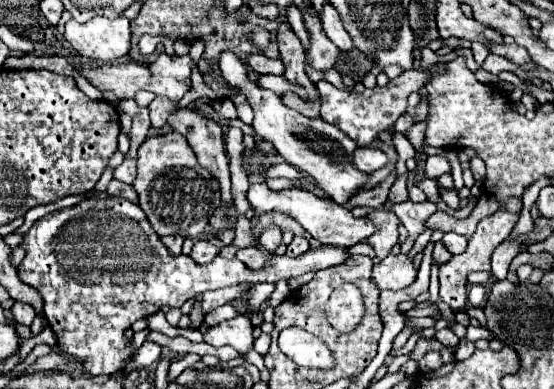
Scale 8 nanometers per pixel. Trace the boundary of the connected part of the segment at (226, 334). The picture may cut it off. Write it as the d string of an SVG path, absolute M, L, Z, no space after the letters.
M238 314L236 318L228 320L228 322L220 322L220 324L212 326L212 328L208 328L204 332L204 342L212 344L216 348L230 344L240 354L246 354L252 348L252 344L254 344L252 324L250 324L248 316Z

